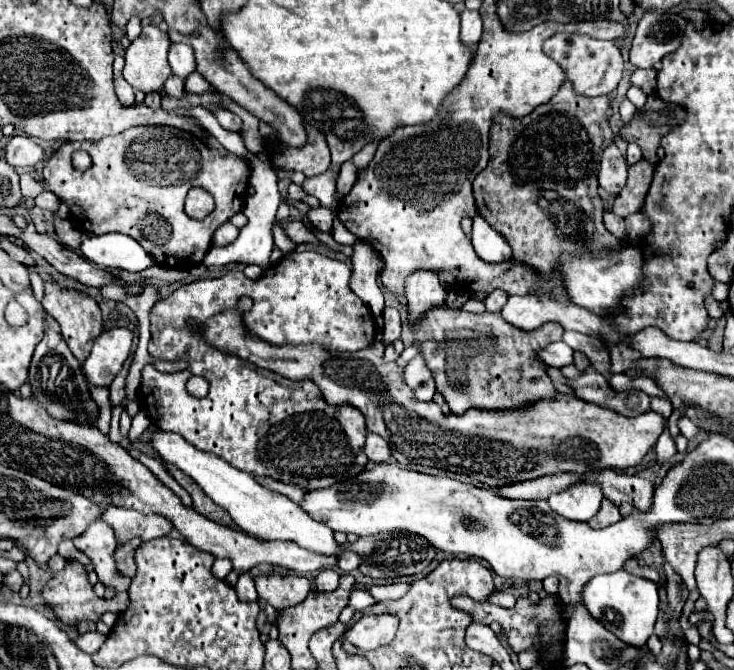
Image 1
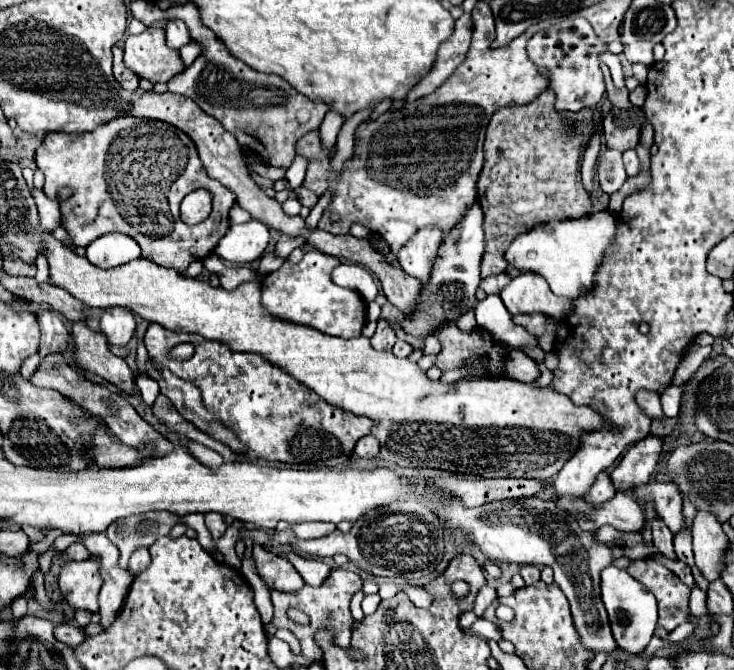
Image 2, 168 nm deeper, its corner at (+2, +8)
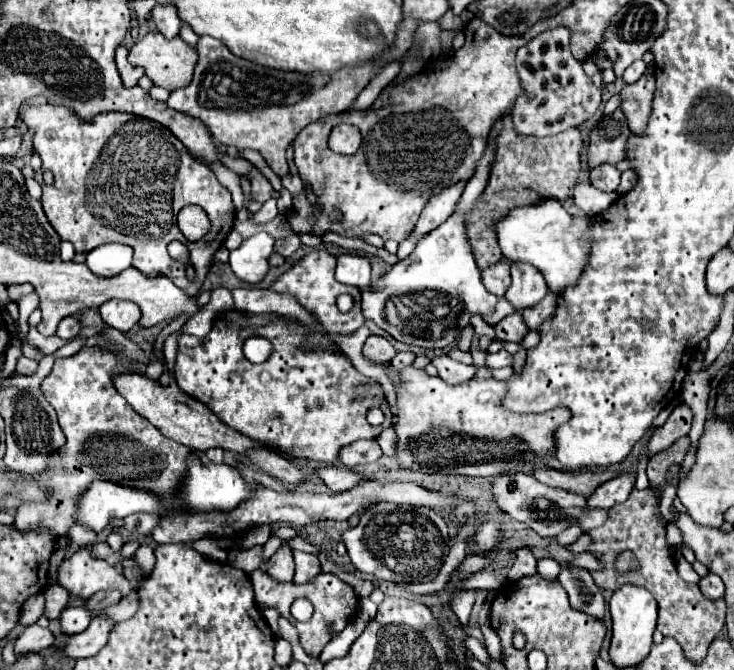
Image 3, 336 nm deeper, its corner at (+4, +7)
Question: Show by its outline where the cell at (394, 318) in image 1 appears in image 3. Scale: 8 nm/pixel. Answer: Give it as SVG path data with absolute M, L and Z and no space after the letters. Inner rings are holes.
M371 334L363 346L363 356L371 362L389 362L395 356L395 348L387 338Z

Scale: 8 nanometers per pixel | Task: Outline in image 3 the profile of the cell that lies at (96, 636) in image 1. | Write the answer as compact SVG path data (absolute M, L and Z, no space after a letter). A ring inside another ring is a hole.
M31 624L25 628L25 632L15 642L15 654L25 652L41 652L49 648L55 642L55 636L49 628L41 628L37 624Z

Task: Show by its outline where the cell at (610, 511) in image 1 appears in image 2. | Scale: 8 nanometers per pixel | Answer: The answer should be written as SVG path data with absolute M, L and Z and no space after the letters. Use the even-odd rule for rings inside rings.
M603 471L603 473L599 473L599 477L595 479L595 485L593 485L591 493L587 493L587 497L583 497L583 499L587 499L587 503L591 503L591 505L599 505L599 503L611 499L613 495L615 495L615 489L613 489L613 485L611 485L611 479L609 479L609 475Z

